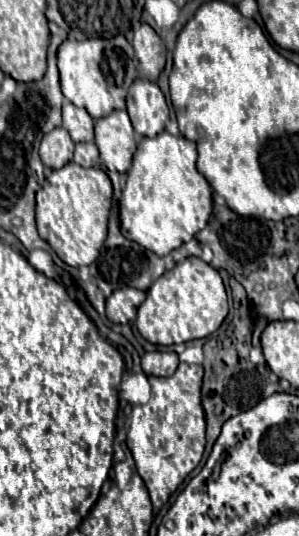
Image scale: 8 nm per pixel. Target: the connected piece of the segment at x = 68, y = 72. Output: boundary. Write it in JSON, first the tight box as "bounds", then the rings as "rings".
{"bounds":[58,38,126,120],"rings":[[[68,38],[58,48],[58,70],[60,70],[62,94],[72,104],[86,108],[94,120],[108,116],[112,110],[126,108],[126,102],[124,102],[126,88],[106,82],[106,78],[100,70],[102,56],[104,56],[104,39],[102,38],[90,38],[90,40],[82,40],[82,42]]]}

